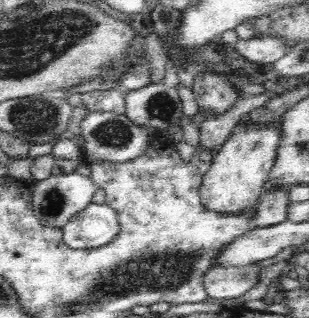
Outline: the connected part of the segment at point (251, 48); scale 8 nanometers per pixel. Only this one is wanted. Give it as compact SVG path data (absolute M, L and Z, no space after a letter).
M272 38L239 40L232 45L232 48L246 62L256 64L256 66L266 66L270 62L276 62L288 52L288 47L284 47L278 39Z

